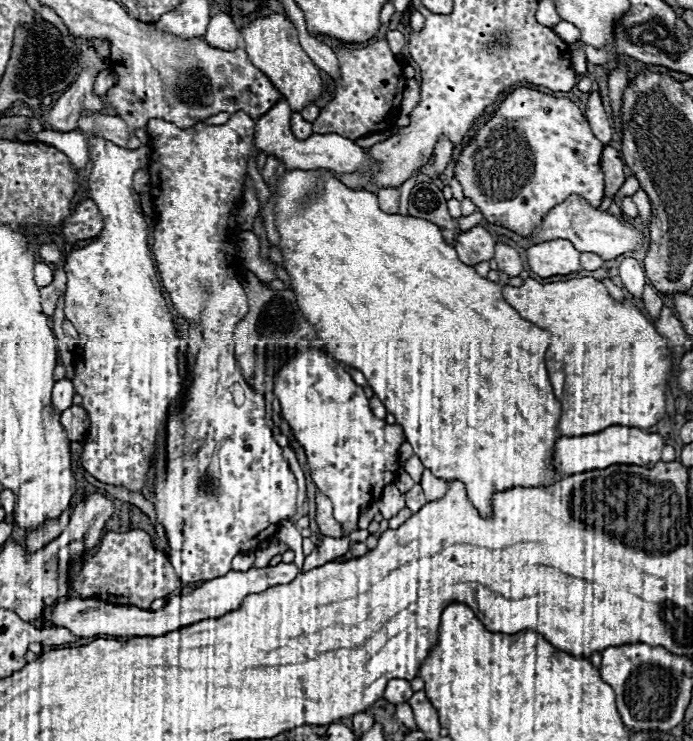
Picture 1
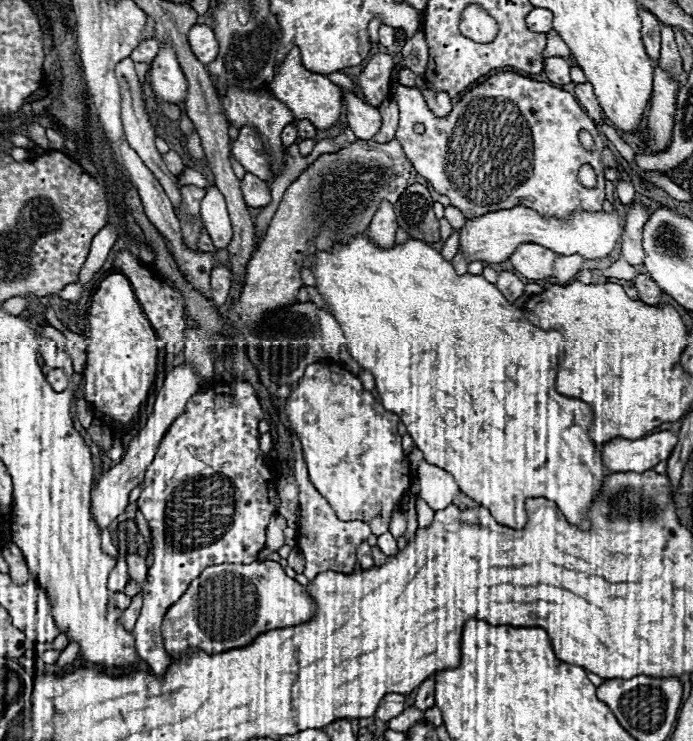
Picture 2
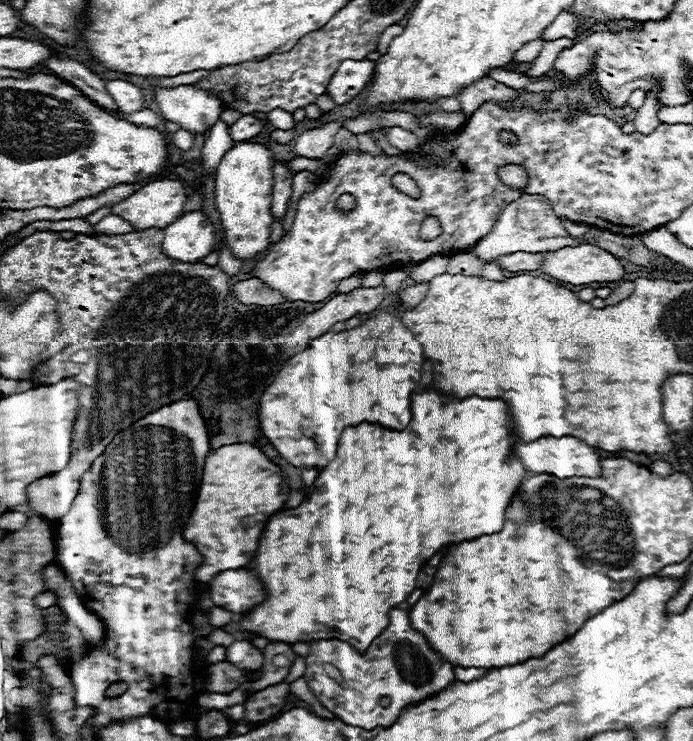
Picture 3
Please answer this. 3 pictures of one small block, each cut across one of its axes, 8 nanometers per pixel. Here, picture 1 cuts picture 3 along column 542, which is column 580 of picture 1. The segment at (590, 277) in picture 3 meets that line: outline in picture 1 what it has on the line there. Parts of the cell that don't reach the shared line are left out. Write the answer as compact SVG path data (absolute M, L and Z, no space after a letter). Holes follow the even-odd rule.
M550 240L528 248L530 270L542 278L580 272L580 252L568 240Z

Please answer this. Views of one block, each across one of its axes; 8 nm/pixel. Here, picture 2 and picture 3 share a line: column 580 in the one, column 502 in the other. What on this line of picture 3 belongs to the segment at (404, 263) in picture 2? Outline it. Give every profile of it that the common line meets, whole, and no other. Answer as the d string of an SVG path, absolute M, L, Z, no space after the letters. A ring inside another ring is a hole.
M426 390L426 392L414 392L412 394L412 422L406 426L406 430L386 430L378 424L362 422L358 426L346 428L340 436L340 444L336 450L334 460L320 472L320 476L314 480L312 488L304 496L302 504L296 508L282 508L276 514L266 520L266 526L258 540L258 550L254 556L254 570L266 590L266 598L262 604L254 606L250 612L244 614L240 620L240 630L258 634L270 642L286 642L286 644L298 644L298 642L314 642L314 640L328 640L328 638L340 638L342 642L348 642L358 652L366 652L368 646L376 636L380 636L390 622L390 612L402 604L408 594L416 588L416 578L420 568L442 548L450 544L460 544L464 540L474 540L484 534L494 534L502 530L504 524L504 512L510 504L510 498L518 490L524 478L530 476L530 472L522 466L522 462L514 454L514 442L520 440L512 432L512 420L508 404L502 400L490 400L490 398L478 398L472 396L468 400L456 402L456 398L446 398L442 392Z

